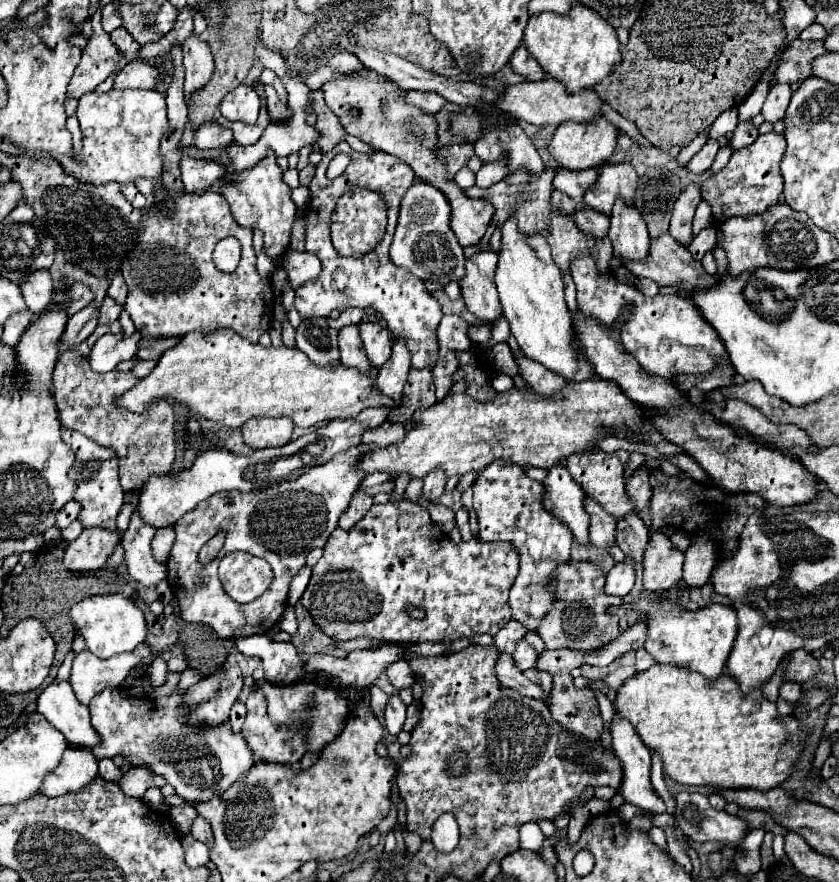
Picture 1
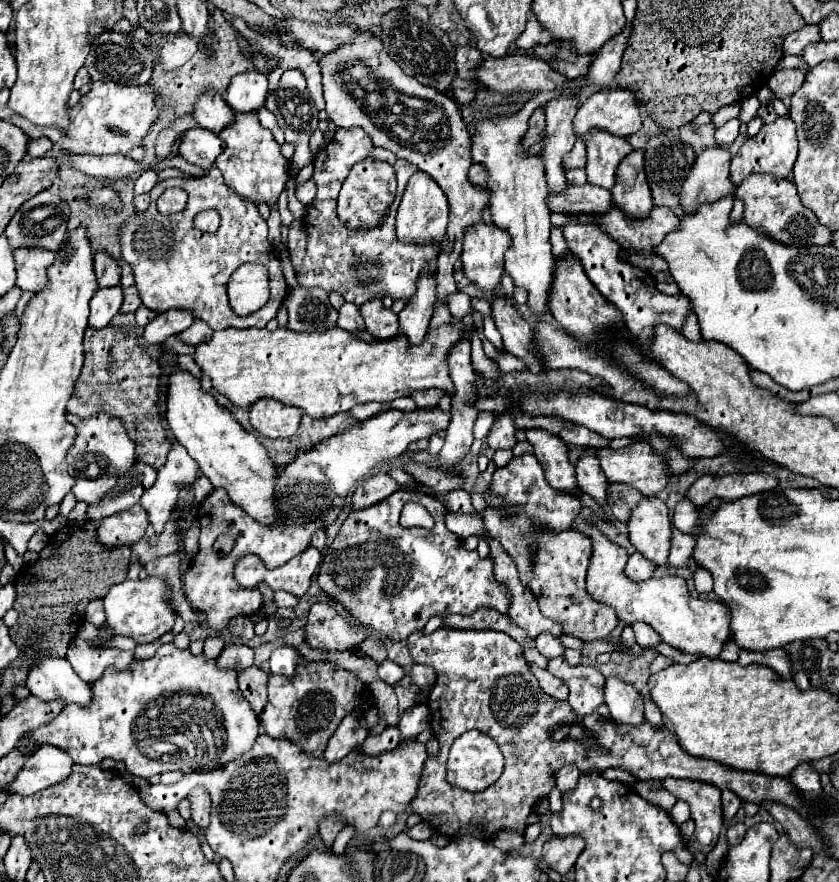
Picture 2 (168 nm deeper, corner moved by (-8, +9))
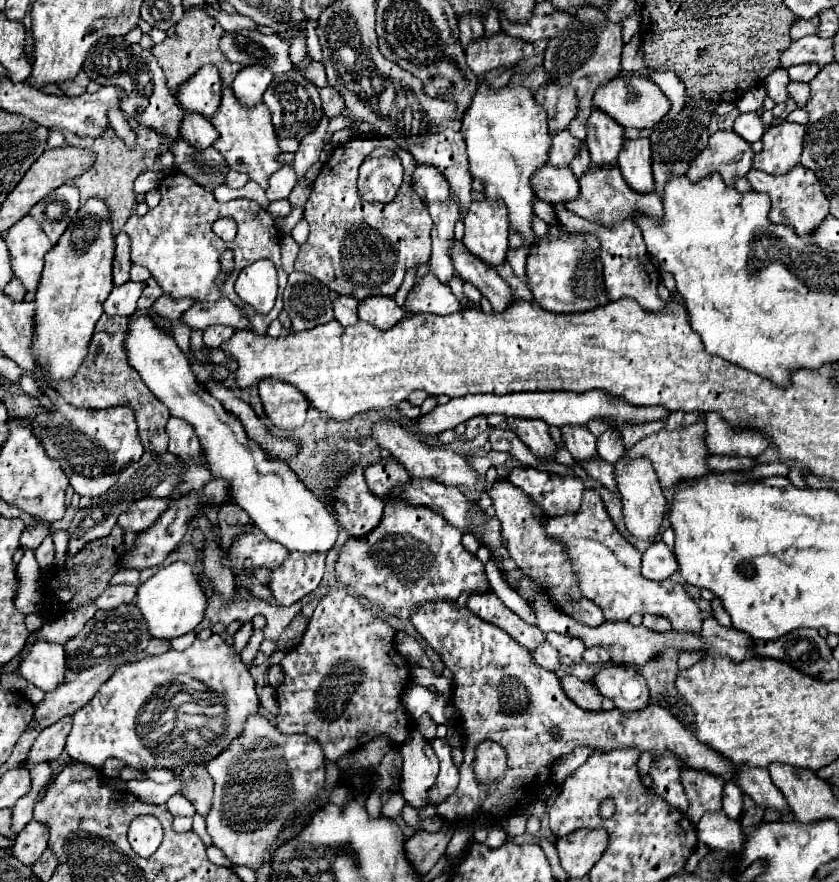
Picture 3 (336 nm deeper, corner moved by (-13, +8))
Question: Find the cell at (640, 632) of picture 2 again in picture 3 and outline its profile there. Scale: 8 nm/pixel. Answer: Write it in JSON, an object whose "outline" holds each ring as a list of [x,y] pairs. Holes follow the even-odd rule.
{"outline":[[[650,614],[644,616],[644,622],[642,624],[648,630],[652,630],[652,632],[668,632],[668,630],[672,630],[672,626],[668,626],[668,622],[664,622],[664,618],[654,618]]]}

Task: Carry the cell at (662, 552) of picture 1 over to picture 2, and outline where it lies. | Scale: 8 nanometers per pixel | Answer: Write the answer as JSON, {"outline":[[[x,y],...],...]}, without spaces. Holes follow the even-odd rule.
{"outline":[[[657,495],[641,497],[639,505],[631,509],[627,521],[629,541],[635,549],[657,565],[667,565],[669,541],[671,541],[671,521],[667,515],[667,505]]]}

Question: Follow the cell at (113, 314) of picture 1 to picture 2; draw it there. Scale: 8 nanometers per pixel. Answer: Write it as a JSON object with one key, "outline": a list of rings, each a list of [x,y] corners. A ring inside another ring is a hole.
{"outline":[[[131,285],[129,289],[123,291],[125,295],[125,301],[123,301],[123,307],[121,307],[121,313],[131,313],[131,311],[137,311],[139,305],[143,303],[141,297],[139,297],[139,291],[135,289],[135,285]]]}

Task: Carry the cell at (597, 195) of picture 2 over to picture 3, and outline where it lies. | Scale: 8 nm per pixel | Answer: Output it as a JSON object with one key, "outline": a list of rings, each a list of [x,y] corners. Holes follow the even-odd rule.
{"outline":[[[544,166],[544,170],[532,178],[532,188],[536,190],[536,196],[548,204],[566,204],[580,196],[578,178],[570,168]]]}

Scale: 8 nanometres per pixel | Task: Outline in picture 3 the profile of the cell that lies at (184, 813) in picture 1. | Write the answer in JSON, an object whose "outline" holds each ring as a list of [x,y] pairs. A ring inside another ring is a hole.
{"outline":[[[182,794],[172,796],[172,798],[168,800],[166,808],[168,808],[174,816],[194,816],[194,814],[196,814],[196,810],[194,810],[192,802],[190,802],[188,798],[184,798]]]}

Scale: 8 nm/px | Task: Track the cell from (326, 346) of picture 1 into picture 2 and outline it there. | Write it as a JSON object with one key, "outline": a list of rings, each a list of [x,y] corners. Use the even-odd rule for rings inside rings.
{"outline":[[[293,287],[289,289],[283,305],[289,313],[287,327],[291,331],[329,329],[337,325],[337,311],[331,307],[327,291],[319,287]]]}

